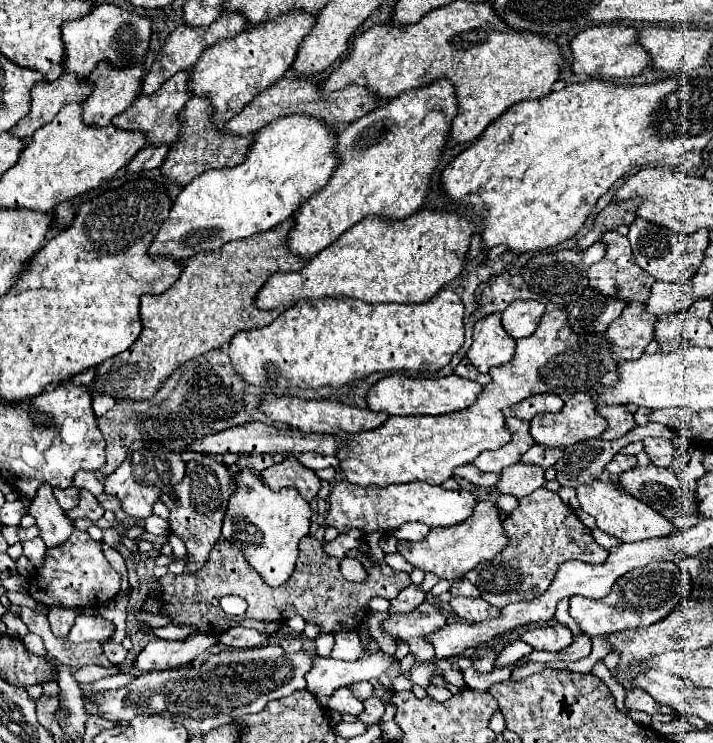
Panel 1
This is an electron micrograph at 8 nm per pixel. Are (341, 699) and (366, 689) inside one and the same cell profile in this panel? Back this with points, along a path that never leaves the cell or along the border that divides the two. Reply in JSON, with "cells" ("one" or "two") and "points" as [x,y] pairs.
{"cells":"two","points":[[349,686],[349,689],[353,692],[353,695],[356,696],[356,698],[359,699],[359,701],[364,702]]}

